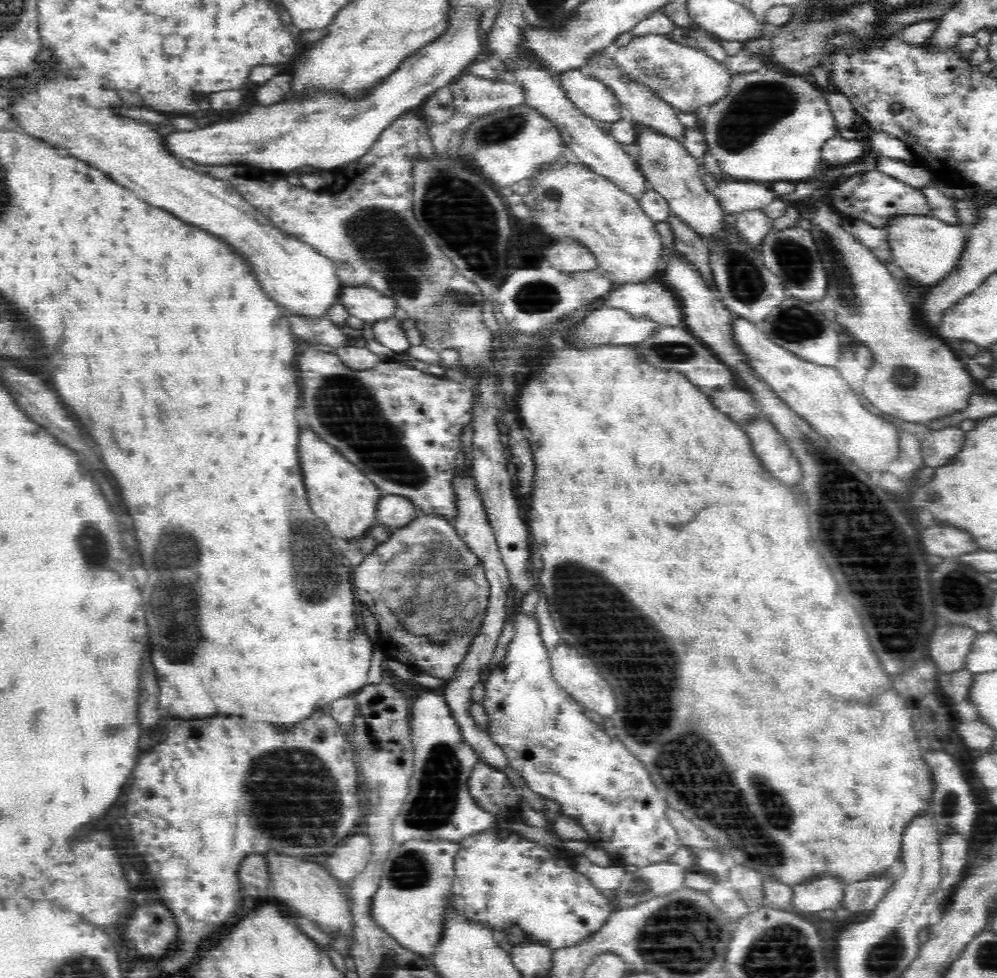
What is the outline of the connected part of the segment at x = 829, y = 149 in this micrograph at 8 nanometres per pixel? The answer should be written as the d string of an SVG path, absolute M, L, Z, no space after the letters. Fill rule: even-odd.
M858 134L853 139L834 137L825 144L822 154L826 162L830 162L832 166L844 168L864 158L869 151L866 137Z

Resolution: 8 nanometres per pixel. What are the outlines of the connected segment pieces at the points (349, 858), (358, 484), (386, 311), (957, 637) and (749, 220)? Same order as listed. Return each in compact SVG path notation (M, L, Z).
M349 835L342 842L342 848L336 846L328 858L328 870L339 881L351 880L360 874L369 864L372 844L368 836Z
M310 432L302 434L302 442L298 446L298 454L302 454L301 469L304 472L306 492L314 514L320 516L336 538L344 542L365 540L374 528L381 526L377 519L377 508L384 492L370 482L359 468L344 460L334 447L318 440L318 437L314 438Z
M343 286L338 302L349 315L371 324L394 317L397 307L393 298L369 286Z
M948 624L929 636L927 660L932 660L939 673L966 668L965 660L981 632L963 624Z
M750 208L734 214L735 230L750 246L757 248L768 232L774 228L774 219L758 208Z

